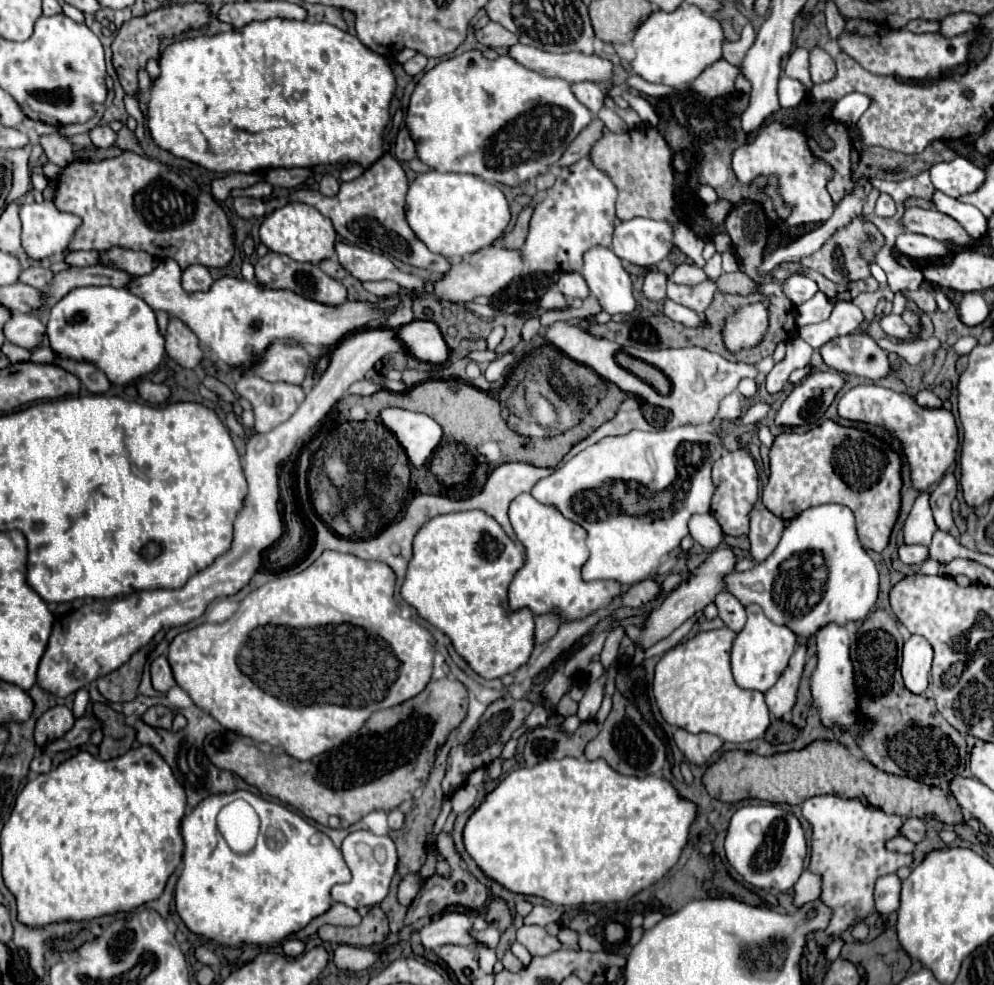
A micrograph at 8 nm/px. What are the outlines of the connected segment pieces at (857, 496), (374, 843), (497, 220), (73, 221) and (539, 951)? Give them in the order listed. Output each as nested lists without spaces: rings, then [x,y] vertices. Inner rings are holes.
[[[822,421],[822,425],[806,431],[806,433],[780,433],[776,435],[772,447],[770,447],[770,477],[768,483],[762,489],[762,503],[768,511],[772,511],[780,519],[794,519],[800,515],[800,511],[806,511],[808,507],[824,505],[824,503],[840,503],[852,509],[856,517],[858,537],[862,547],[882,551],[886,549],[890,541],[892,527],[898,519],[902,497],[902,461],[900,453],[894,453],[894,449],[886,443],[876,439],[872,433],[856,427],[842,427],[836,421]]]
[[[354,831],[344,839],[340,849],[346,859],[346,865],[352,871],[352,881],[346,885],[332,887],[332,901],[344,903],[352,909],[378,905],[388,895],[388,887],[390,887],[390,881],[396,869],[396,855],[394,855],[392,839],[388,835],[376,837],[370,831]]]
[[[426,171],[408,187],[406,221],[432,253],[452,259],[492,245],[508,227],[510,209],[502,191],[476,175]]]
[[[52,201],[22,205],[20,219],[22,247],[32,259],[62,255],[80,225],[80,217],[58,211]]]
[[[538,925],[520,927],[516,937],[518,937],[518,943],[522,943],[530,951],[530,955],[548,955],[552,951],[562,949],[560,941],[556,937],[548,935],[544,931],[544,927],[538,927]]]

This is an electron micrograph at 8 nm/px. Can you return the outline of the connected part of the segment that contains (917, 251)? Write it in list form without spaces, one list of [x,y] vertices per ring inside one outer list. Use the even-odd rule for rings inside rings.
[[[902,233],[896,237],[896,249],[908,257],[914,259],[926,259],[926,257],[944,257],[948,253],[946,245],[930,239],[926,235],[914,235],[914,233]]]

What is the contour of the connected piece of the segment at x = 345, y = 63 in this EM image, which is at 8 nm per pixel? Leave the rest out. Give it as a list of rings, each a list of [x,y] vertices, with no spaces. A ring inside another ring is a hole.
[[[296,19],[254,21],[242,29],[232,29],[228,33],[198,35],[194,39],[176,41],[164,49],[164,53],[158,59],[158,65],[160,65],[160,75],[150,85],[150,99],[148,99],[148,113],[146,113],[146,127],[150,131],[150,137],[160,149],[166,149],[176,157],[182,157],[196,165],[202,165],[208,171],[254,173],[260,169],[274,169],[274,167],[294,169],[294,167],[336,165],[340,161],[352,161],[366,169],[376,159],[380,159],[384,153],[384,129],[390,119],[388,107],[390,107],[390,101],[396,91],[396,79],[394,79],[394,73],[390,67],[390,59],[366,49],[366,45],[358,37],[354,37],[330,23],[296,21]]]

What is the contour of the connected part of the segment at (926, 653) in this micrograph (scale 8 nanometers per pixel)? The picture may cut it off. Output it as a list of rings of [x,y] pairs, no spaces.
[[[912,635],[902,649],[902,677],[906,687],[920,695],[928,687],[932,665],[932,647],[920,635]]]

